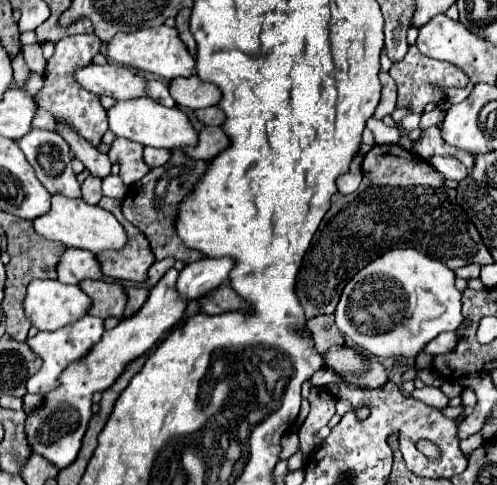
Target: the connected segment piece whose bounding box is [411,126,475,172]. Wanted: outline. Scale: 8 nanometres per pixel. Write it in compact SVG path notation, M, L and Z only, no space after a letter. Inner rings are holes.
M431 126L431 128L425 128L421 130L421 138L417 142L413 142L413 148L411 148L417 156L425 158L425 160L431 160L433 156L453 156L457 160L461 160L469 172L473 168L473 162L475 162L475 156L465 152L465 150L457 150L453 146L449 146L443 138L441 138L441 130L437 126Z

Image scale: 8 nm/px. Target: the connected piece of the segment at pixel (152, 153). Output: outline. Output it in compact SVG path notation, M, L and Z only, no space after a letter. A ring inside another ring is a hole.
M145 146L143 158L145 158L145 162L147 162L151 168L153 168L153 166L163 166L163 164L169 160L169 150L165 150L165 148Z

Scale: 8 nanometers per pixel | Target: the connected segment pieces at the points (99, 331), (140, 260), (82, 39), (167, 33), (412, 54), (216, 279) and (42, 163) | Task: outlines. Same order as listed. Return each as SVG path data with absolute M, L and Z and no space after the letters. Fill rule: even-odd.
M85 316L85 318L79 318L77 322L73 322L73 324L65 326L65 328L59 328L59 330L53 330L53 332L37 332L37 336L29 338L27 344L31 346L31 350L35 354L39 354L43 358L43 366L41 366L41 370L37 374L33 374L29 378L27 392L31 392L31 394L45 394L45 392L53 390L53 386L57 386L57 378L63 372L63 368L69 362L79 360L83 354L87 354L89 348L101 340L103 332L105 332L103 318Z
M117 202L111 208L111 214L121 222L121 226L127 232L127 244L121 250L105 250L97 254L101 262L101 272L109 278L117 280L131 280L131 282L145 282L147 280L147 268L155 262L153 252L149 250L147 238L123 218L121 204ZM139 232L139 238L137 238Z
M75 34L75 36L67 36L63 40L59 40L55 44L55 54L47 60L45 66L45 86L41 90L41 94L37 96L37 104L41 108L45 108L47 112L51 112L55 118L61 118L69 124L75 126L75 130L89 140L93 146L97 146L101 142L101 136L107 132L107 114L105 108L99 104L99 98L95 94L91 94L89 90L81 88L75 80L73 80L73 70L77 66L85 66L91 64L91 58L99 52L101 48L101 40L95 34Z
M155 26L147 30L135 30L135 32L119 32L107 46L107 58L119 66L151 72L167 80L177 76L191 76L195 70L195 58L187 52L185 44L179 40L177 30L169 26Z
M415 46L409 48L409 52L405 54L403 60L399 62L393 62L391 70L389 70L391 78L397 82L399 86L399 100L397 100L397 106L407 106L411 112L417 112L421 114L423 108L429 104L429 102L441 102L443 100L443 92L435 90L437 86L443 86L443 88L463 88L467 86L469 78L465 76L465 72L449 62L441 62L441 60L433 60L433 58L427 58L423 56Z
M201 258L191 262L179 272L183 278L179 276L177 280L177 294L187 300L195 300L205 294L205 290L213 290L213 286L225 282L231 268L231 258Z
M33 128L29 134L17 140L25 158L35 170L35 176L49 190L49 194L63 194L67 198L81 196L79 182L71 170L69 146L59 134Z

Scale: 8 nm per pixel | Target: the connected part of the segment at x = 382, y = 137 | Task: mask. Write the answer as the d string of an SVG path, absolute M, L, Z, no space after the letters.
M369 118L367 120L367 128L372 131L375 143L381 144L397 144L401 135L396 127L385 126L381 120Z

